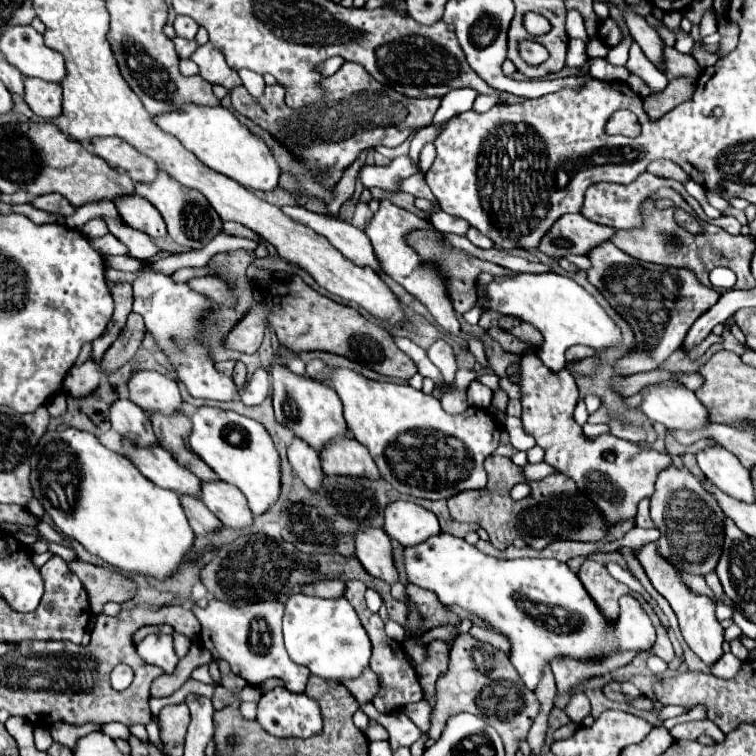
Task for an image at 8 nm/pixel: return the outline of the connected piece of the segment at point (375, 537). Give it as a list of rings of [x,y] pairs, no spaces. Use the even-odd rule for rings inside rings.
[[[369,529],[357,533],[355,549],[357,549],[357,559],[361,561],[361,565],[369,575],[383,579],[387,583],[399,581],[391,539],[385,535],[383,529]]]

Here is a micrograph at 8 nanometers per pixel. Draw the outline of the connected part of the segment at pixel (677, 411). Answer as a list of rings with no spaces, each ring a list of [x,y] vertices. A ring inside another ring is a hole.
[[[649,387],[641,409],[651,421],[661,423],[667,429],[697,431],[711,423],[711,419],[707,419],[707,409],[689,389]]]

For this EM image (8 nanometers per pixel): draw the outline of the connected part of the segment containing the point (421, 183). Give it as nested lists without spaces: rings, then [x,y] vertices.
[[[415,173],[415,175],[407,177],[407,179],[401,179],[399,187],[401,187],[401,191],[407,191],[407,193],[411,193],[415,197],[425,197],[427,201],[431,201],[431,203],[435,201],[437,203],[435,195],[429,191],[429,187],[425,183],[425,175],[423,173]]]

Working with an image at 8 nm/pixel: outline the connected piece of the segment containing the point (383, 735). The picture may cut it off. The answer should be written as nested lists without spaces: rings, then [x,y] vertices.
[[[371,721],[371,723],[369,723],[369,729],[365,731],[365,735],[367,735],[369,741],[383,741],[383,739],[389,739],[389,733],[387,733],[385,727],[379,725],[377,721]]]

